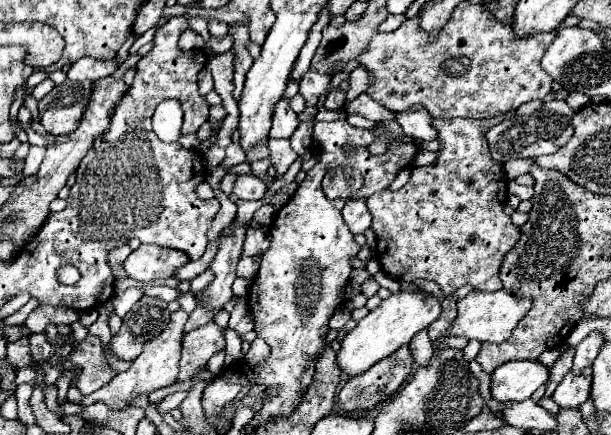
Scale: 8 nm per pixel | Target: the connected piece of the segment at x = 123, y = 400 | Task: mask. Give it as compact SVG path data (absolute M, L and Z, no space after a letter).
M178 308L176 312L172 312L168 328L156 336L154 340L150 340L148 344L144 344L142 354L132 362L132 366L122 372L116 374L106 386L102 386L100 390L96 390L94 394L88 396L88 400L102 400L110 410L124 410L128 408L128 402L138 396L138 394L150 394L162 386L170 386L176 382L176 374L178 374L178 360L180 360L180 350L182 350L182 338L184 338L184 324L188 320L188 314Z

